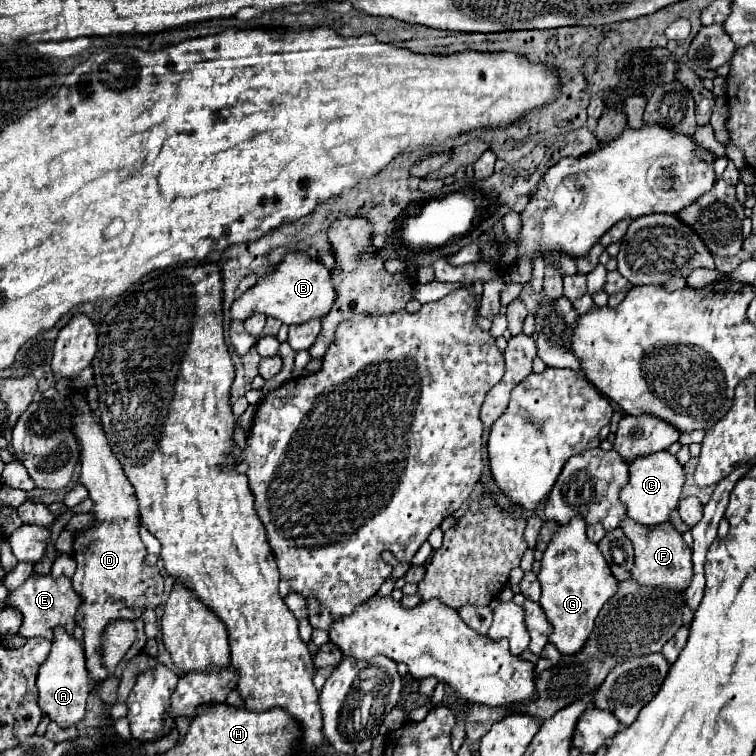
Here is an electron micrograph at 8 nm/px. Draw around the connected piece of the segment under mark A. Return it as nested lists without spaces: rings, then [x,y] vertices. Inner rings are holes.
[[[57,630],[57,636],[53,638],[51,652],[47,660],[41,664],[37,674],[37,690],[39,690],[39,706],[43,714],[49,716],[49,720],[57,722],[61,728],[75,726],[85,718],[85,704],[89,696],[89,674],[85,668],[85,654],[83,646],[69,636],[67,632]]]

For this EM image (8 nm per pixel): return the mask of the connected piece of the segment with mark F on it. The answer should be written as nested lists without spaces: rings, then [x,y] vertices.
[[[625,518],[621,520],[621,528],[635,548],[635,564],[631,570],[631,578],[639,586],[683,592],[691,584],[691,578],[693,578],[691,548],[685,546],[681,534],[671,524],[661,524],[661,528],[645,528],[643,524],[637,524],[635,520]]]

